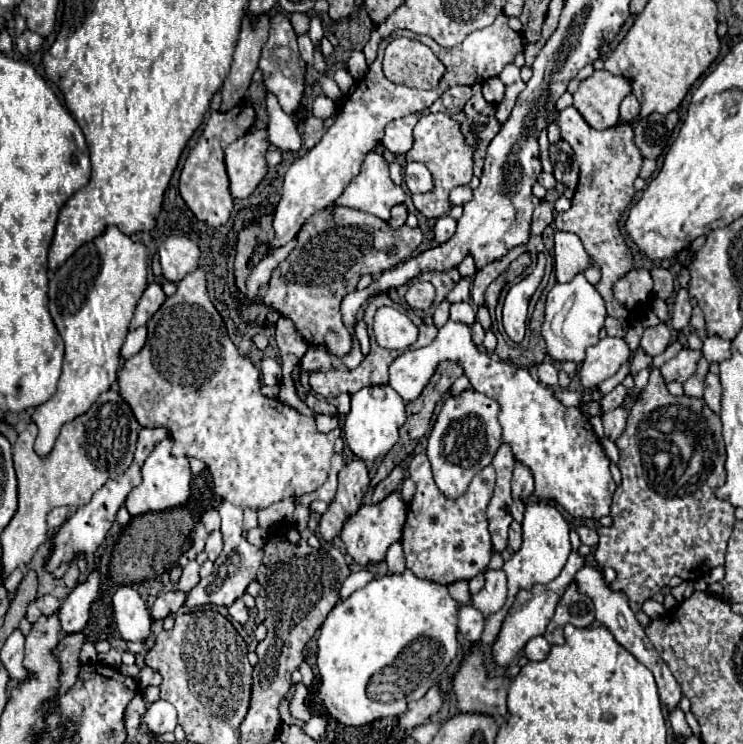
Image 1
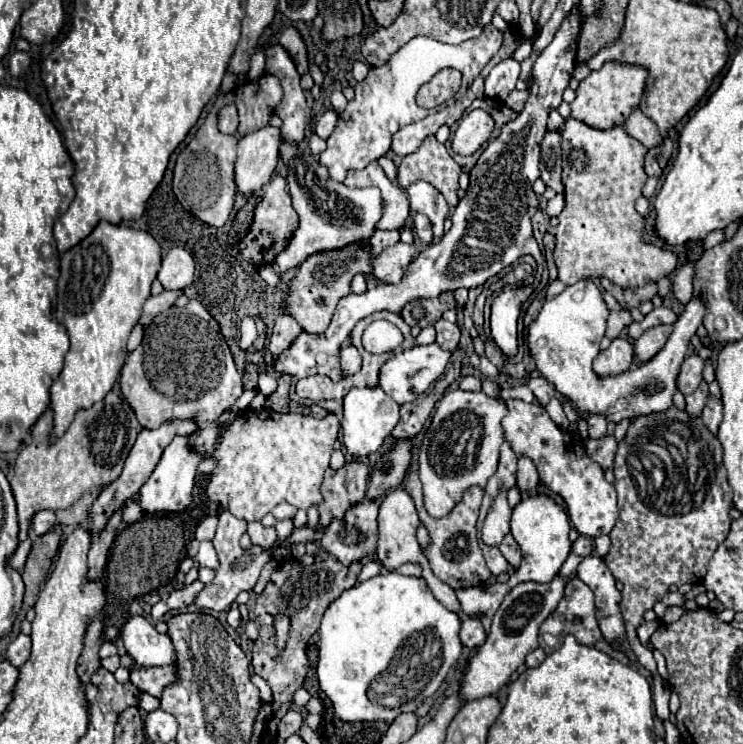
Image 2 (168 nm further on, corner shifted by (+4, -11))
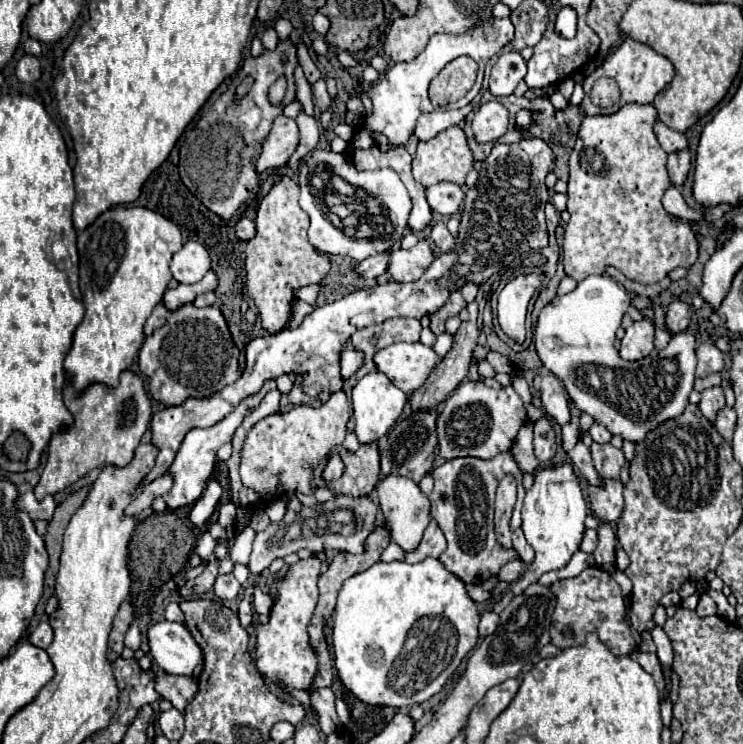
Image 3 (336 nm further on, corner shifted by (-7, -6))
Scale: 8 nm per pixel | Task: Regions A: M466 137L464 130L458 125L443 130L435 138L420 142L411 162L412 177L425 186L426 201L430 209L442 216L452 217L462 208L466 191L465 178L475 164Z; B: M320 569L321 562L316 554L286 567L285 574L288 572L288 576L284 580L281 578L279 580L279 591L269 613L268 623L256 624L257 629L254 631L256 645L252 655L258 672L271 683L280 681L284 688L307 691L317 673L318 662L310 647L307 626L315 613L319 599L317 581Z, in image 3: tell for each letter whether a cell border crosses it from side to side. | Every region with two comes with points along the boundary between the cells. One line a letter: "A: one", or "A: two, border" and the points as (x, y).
A: two, border (425, 187), (438, 181), (452, 181), (464, 188)
B: one

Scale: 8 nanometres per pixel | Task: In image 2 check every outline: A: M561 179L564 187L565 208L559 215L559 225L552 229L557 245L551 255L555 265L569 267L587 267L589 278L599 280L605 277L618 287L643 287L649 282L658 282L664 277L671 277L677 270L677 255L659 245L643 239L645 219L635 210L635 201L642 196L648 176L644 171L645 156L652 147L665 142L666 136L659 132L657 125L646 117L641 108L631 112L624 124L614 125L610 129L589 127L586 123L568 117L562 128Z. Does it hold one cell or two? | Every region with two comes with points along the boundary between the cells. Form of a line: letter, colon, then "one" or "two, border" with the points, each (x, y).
A: two, border (624, 124), (624, 128), (647, 150)

